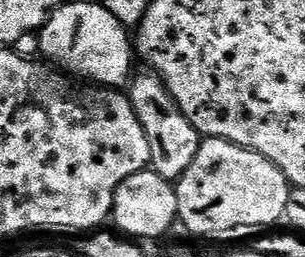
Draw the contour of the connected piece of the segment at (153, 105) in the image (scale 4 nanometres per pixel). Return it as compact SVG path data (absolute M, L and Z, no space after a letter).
M145 76L149 77L132 78L127 96L139 119L139 127L143 127L143 135L147 135L147 147L151 150L149 169L159 174L163 180L175 183L187 171L187 167L191 167L195 155L199 155L203 138L199 131L195 131L195 127L191 127L187 115L179 111L179 105L156 76Z

